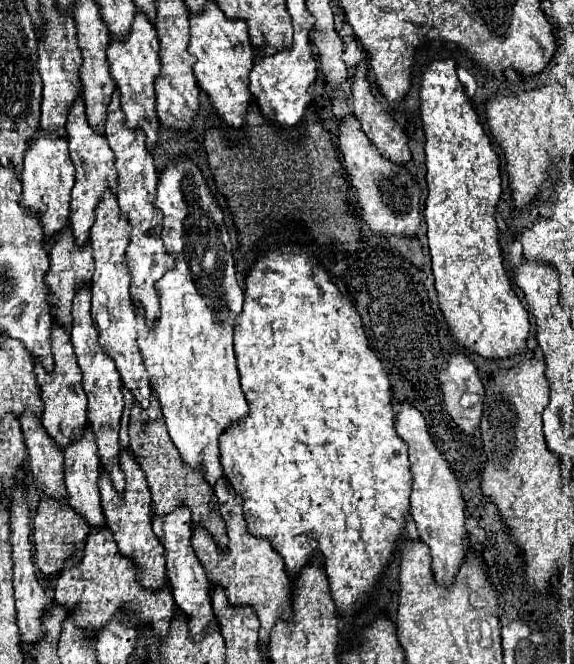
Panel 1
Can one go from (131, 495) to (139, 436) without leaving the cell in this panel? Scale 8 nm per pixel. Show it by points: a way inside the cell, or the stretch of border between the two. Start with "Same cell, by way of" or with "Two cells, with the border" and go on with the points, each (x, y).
Two cells, with the border (130, 449), (145, 472), (151, 492), (153, 513)

